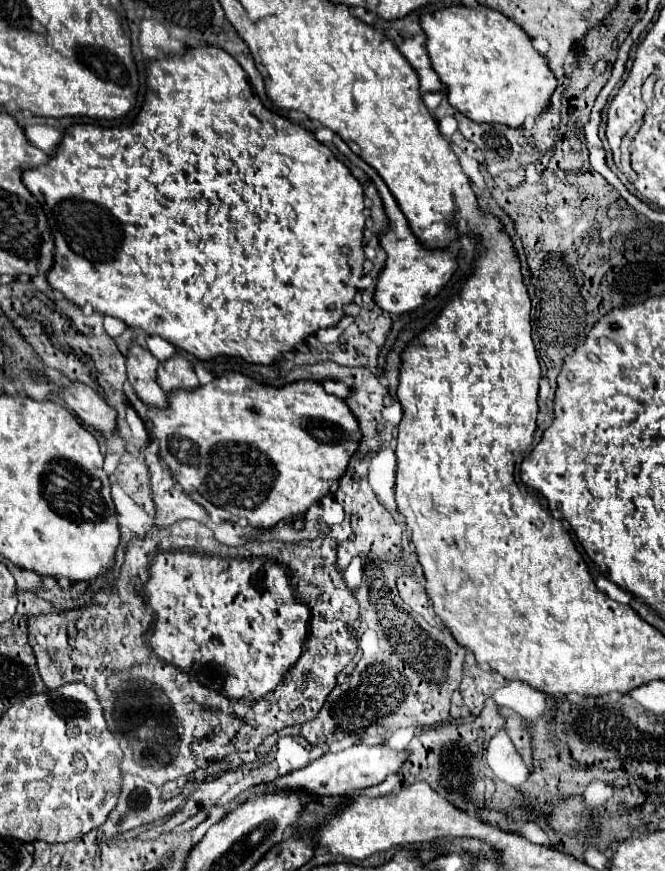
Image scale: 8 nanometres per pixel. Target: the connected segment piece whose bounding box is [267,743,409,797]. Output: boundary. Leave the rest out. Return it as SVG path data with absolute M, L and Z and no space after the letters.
M357 743L357 745L347 747L345 751L325 753L323 757L319 757L311 765L307 765L307 767L303 767L299 771L293 771L289 775L273 779L267 791L297 789L297 791L315 793L319 797L353 795L353 793L357 793L363 787L371 787L371 785L383 783L387 775L393 775L393 773L397 773L403 767L407 757L409 757L409 751L397 751L397 749L391 749L391 747L385 747L385 745Z

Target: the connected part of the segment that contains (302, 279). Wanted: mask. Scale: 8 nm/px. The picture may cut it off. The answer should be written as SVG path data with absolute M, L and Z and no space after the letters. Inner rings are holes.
M203 45L203 47L185 47L185 51L179 53L179 55L165 55L161 59L153 59L147 65L147 79L145 79L145 83L147 83L147 91L145 91L143 107L141 107L139 115L135 117L135 121L131 125L101 127L101 125L91 125L91 123L75 123L75 125L71 125L71 127L65 129L63 139L61 139L61 143L55 149L55 155L49 155L49 161L45 165L23 171L21 179L23 179L25 187L31 191L31 195L43 205L43 209L47 213L47 219L49 219L49 225L51 225L51 233L55 237L55 269L51 269L51 273L47 275L47 281L49 281L49 285L55 291L61 291L65 295L65 299L73 301L75 305L83 307L83 305L89 303L97 313L117 317L117 319L125 321L129 327L143 329L147 335L159 335L159 337L167 339L169 343L173 343L177 349L187 351L187 353L195 355L201 361L213 359L217 355L229 355L229 357L241 357L241 359L245 359L249 363L271 365L271 363L275 363L281 357L283 351L291 351L291 349L295 349L297 343L305 343L305 339L309 335L313 335L317 329L325 329L325 327L335 325L343 317L343 309L341 307L345 303L353 303L353 295L357 291L357 281L363 277L363 261L365 261L363 245L361 245L363 225L365 225L365 217L363 217L363 187L349 173L349 169L341 161L337 161L333 157L333 153L329 151L329 147L325 147L323 143L319 143L313 137L311 131L307 131L301 125L289 123L279 113L273 113L273 111L265 109L263 103L261 103L261 99L257 95L251 95L251 85L249 85L249 79L247 79L243 67L229 53L225 53L219 47L207 47L207 45Z

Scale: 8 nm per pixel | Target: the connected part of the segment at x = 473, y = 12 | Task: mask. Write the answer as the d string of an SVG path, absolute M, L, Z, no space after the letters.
M453 5L435 13L423 13L419 17L419 23L427 37L425 47L431 67L447 85L449 103L459 109L465 117L479 123L503 123L509 127L521 127L525 123L525 117L537 119L549 105L549 97L557 87L555 77L547 67L545 57L541 57L533 49L527 33L503 13L483 5L475 9L465 5Z

